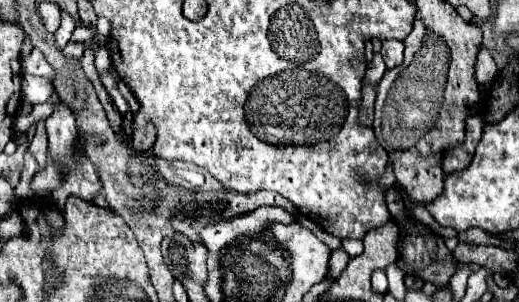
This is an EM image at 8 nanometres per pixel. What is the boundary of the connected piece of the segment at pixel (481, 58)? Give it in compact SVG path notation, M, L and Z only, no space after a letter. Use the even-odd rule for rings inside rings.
M482 48L476 60L476 80L480 80L480 84L488 84L494 80L496 74L498 74L498 66L492 54L486 48Z

